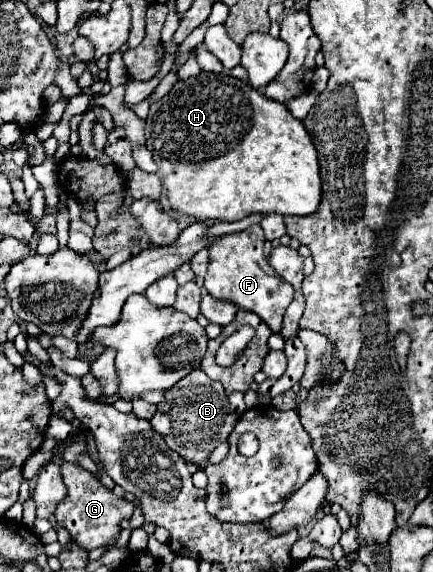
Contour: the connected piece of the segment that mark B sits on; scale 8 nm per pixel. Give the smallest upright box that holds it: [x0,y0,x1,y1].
[150,369,238,467]

